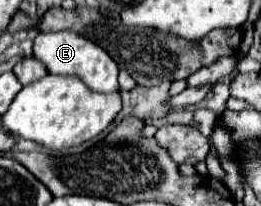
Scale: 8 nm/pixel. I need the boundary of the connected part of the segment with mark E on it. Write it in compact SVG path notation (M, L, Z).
M62 30L62 32L40 32L34 38L34 56L42 60L52 74L62 76L78 76L84 80L84 84L94 92L116 92L118 90L118 66L108 56L106 50L96 46L94 42L86 40L84 36Z

